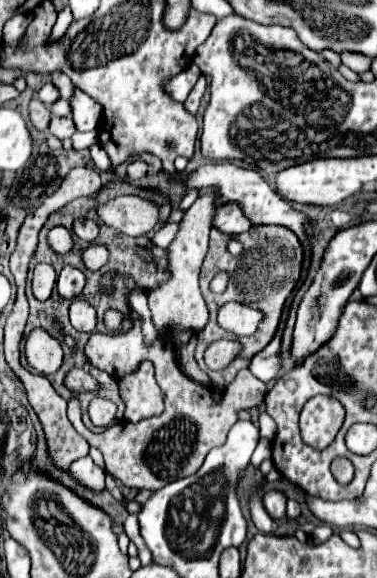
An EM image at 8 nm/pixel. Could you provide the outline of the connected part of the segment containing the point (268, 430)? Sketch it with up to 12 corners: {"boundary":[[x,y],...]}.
{"boundary":[[266,413],[260,415],[260,437],[272,439],[274,421]]}

